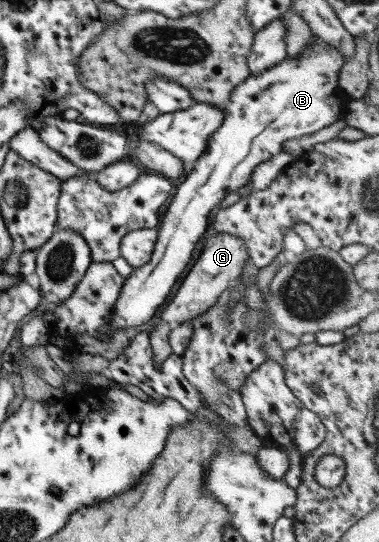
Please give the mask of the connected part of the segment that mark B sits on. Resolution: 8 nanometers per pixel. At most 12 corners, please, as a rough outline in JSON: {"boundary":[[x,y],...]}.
{"boundary":[[310,44],[232,90],[150,260],[97,333],[153,317],[210,211],[332,112],[345,59]]}

